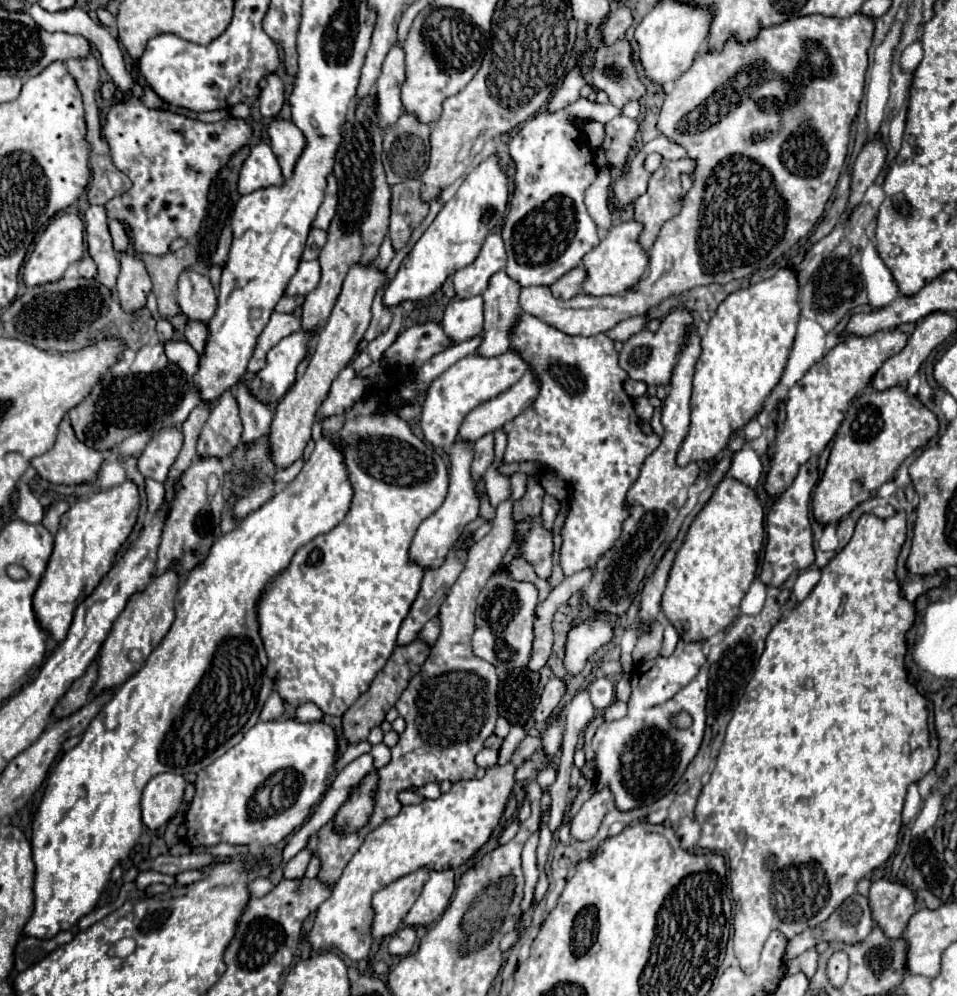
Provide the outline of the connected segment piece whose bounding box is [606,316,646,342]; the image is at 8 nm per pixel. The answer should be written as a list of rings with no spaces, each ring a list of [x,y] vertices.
[[[634,316],[634,318],[628,318],[628,320],[622,320],[620,324],[616,324],[612,330],[608,330],[606,334],[612,338],[612,340],[620,340],[620,342],[626,342],[632,334],[636,334],[638,330],[646,328],[646,318],[644,316]]]

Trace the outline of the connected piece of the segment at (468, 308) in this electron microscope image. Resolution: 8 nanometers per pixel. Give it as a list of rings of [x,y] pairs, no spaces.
[[[482,296],[468,300],[452,300],[446,308],[442,330],[450,340],[450,346],[476,338],[482,332]]]

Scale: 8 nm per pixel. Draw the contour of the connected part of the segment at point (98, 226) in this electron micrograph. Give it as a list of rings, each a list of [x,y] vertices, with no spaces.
[[[90,206],[84,214],[86,232],[88,232],[88,254],[98,266],[98,280],[114,290],[116,278],[120,272],[118,256],[112,248],[112,238],[108,232],[108,218],[104,206]]]

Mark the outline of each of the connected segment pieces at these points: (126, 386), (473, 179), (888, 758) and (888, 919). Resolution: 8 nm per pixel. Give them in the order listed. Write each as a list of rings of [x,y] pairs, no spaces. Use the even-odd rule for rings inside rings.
[[[170,364],[164,372],[154,376],[146,374],[128,374],[128,376],[106,376],[102,378],[90,396],[68,412],[76,438],[94,450],[112,450],[116,444],[126,440],[126,430],[142,432],[154,424],[164,424],[170,414],[180,406],[188,390],[188,376],[176,366]]]
[[[490,154],[484,162],[476,164],[460,184],[458,192],[442,206],[434,222],[406,254],[404,264],[384,292],[384,304],[396,306],[404,300],[424,300],[434,294],[452,272],[472,264],[488,232],[504,218],[508,192],[510,182],[500,166],[498,154]]]
[[[896,512],[892,518],[888,518],[888,520],[882,520],[882,518],[876,518],[874,514],[864,514],[864,516],[860,516],[860,520],[858,520],[858,524],[856,524],[856,530],[854,530],[854,536],[852,536],[852,540],[822,568],[822,578],[820,578],[820,582],[814,586],[814,590],[808,594],[808,598],[804,600],[804,602],[800,602],[792,612],[790,612],[790,616],[788,616],[788,620],[784,620],[784,622],[778,622],[774,628],[772,628],[772,632],[768,634],[768,638],[766,638],[766,648],[764,648],[764,654],[760,656],[760,662],[758,662],[758,666],[756,666],[756,672],[754,672],[754,676],[752,676],[752,680],[750,680],[750,684],[746,686],[746,692],[744,692],[744,696],[742,696],[742,700],[738,702],[738,708],[734,710],[734,716],[732,716],[732,720],[730,720],[730,724],[728,724],[728,730],[726,730],[726,738],[724,738],[724,744],[722,744],[722,748],[720,748],[720,754],[718,754],[718,758],[716,758],[716,766],[714,766],[714,770],[712,770],[712,776],[710,776],[710,782],[702,788],[702,794],[700,794],[700,798],[698,798],[698,804],[696,804],[696,812],[694,812],[694,816],[696,816],[696,822],[700,824],[700,828],[702,828],[702,836],[700,836],[700,840],[698,840],[698,846],[703,849],[710,848],[710,842],[714,842],[714,850],[716,852],[724,852],[724,854],[728,854],[728,864],[730,864],[730,880],[732,880],[732,898],[734,898],[734,902],[736,902],[736,916],[734,916],[734,954],[736,954],[736,960],[740,962],[740,968],[746,972],[746,974],[750,974],[750,972],[754,972],[756,968],[758,968],[758,958],[760,958],[760,952],[762,952],[762,946],[764,946],[764,942],[768,940],[768,934],[772,932],[772,930],[778,930],[778,932],[782,932],[784,936],[786,936],[786,940],[790,940],[790,938],[794,938],[796,934],[800,934],[800,932],[804,932],[806,928],[814,928],[816,924],[820,924],[820,922],[824,922],[824,920],[828,920],[828,916],[846,900],[846,898],[850,898],[854,892],[856,892],[856,884],[858,884],[858,880],[862,880],[868,872],[872,872],[874,868],[878,868],[878,866],[882,866],[890,856],[892,856],[892,852],[896,850],[896,844],[898,844],[898,832],[900,832],[900,826],[902,826],[902,818],[900,818],[900,814],[902,814],[902,806],[904,806],[904,798],[906,798],[906,790],[908,790],[908,786],[910,784],[914,784],[914,782],[918,782],[922,776],[926,776],[926,772],[936,764],[936,758],[938,758],[938,740],[934,738],[932,740],[932,736],[930,736],[930,730],[928,730],[928,708],[926,708],[926,698],[916,690],[916,686],[914,684],[910,684],[908,682],[908,678],[906,678],[906,666],[904,666],[904,654],[906,654],[906,632],[912,628],[912,624],[914,624],[914,616],[916,616],[916,612],[914,612],[914,604],[912,602],[908,602],[908,600],[904,600],[902,598],[902,594],[900,594],[900,586],[898,586],[898,580],[896,580],[896,574],[894,574],[894,570],[896,570],[896,558],[898,558],[898,554],[900,554],[900,550],[902,550],[902,544],[904,544],[904,540],[906,540],[906,514],[904,512]]]
[[[874,880],[870,886],[868,902],[874,922],[888,938],[900,938],[908,918],[916,912],[912,890],[900,882]]]

